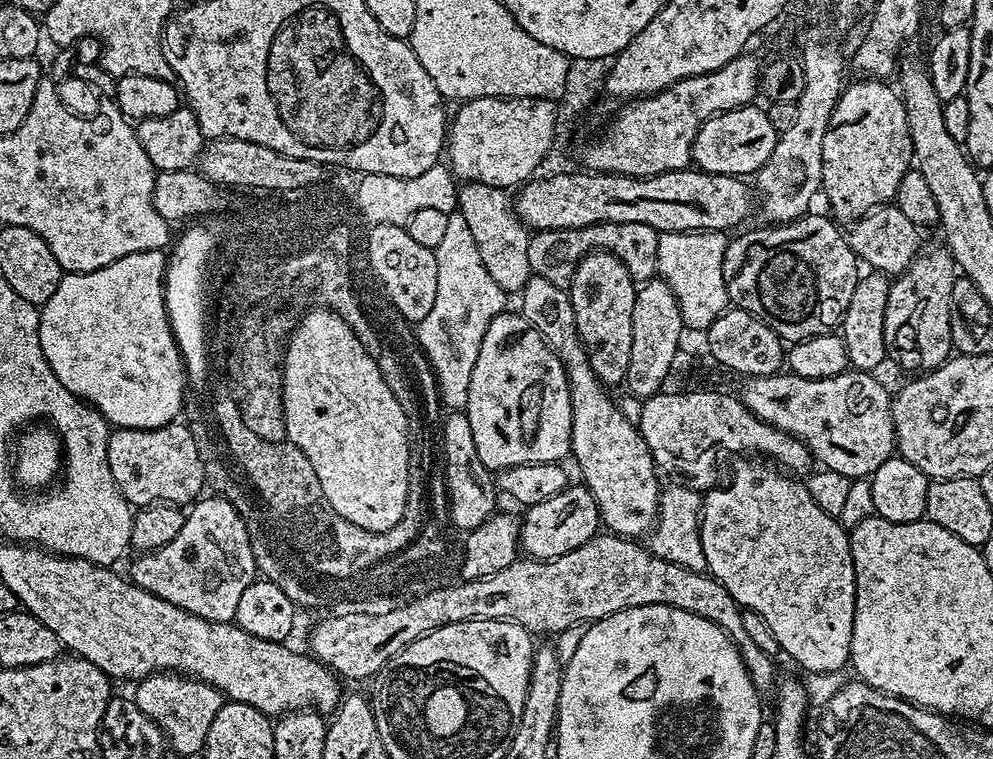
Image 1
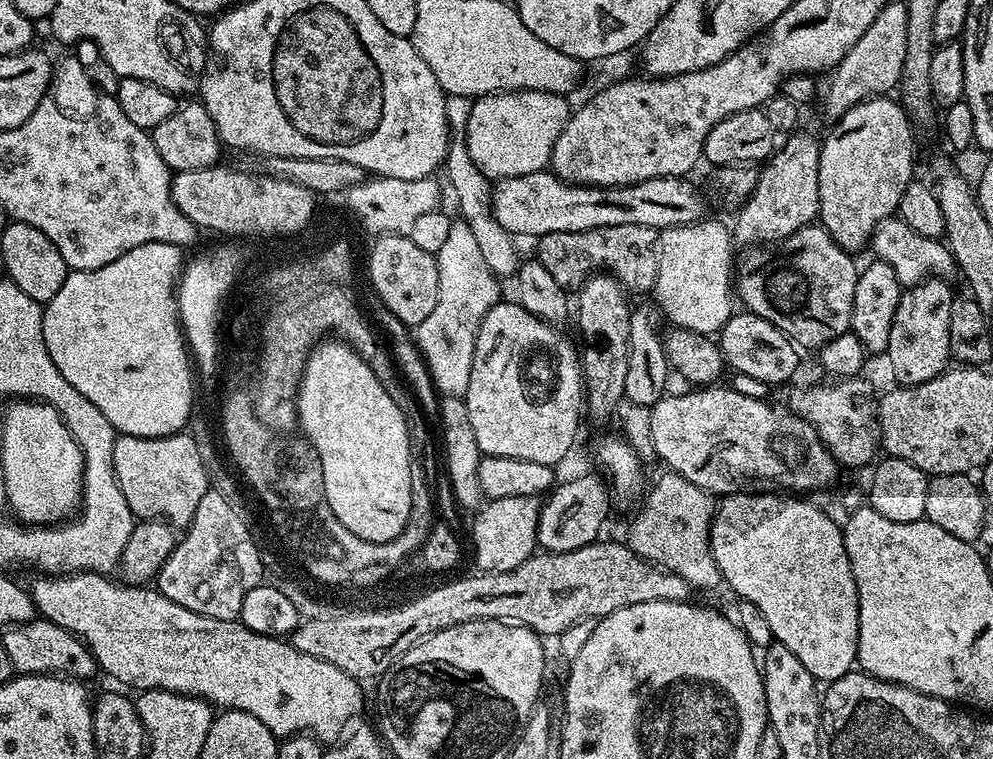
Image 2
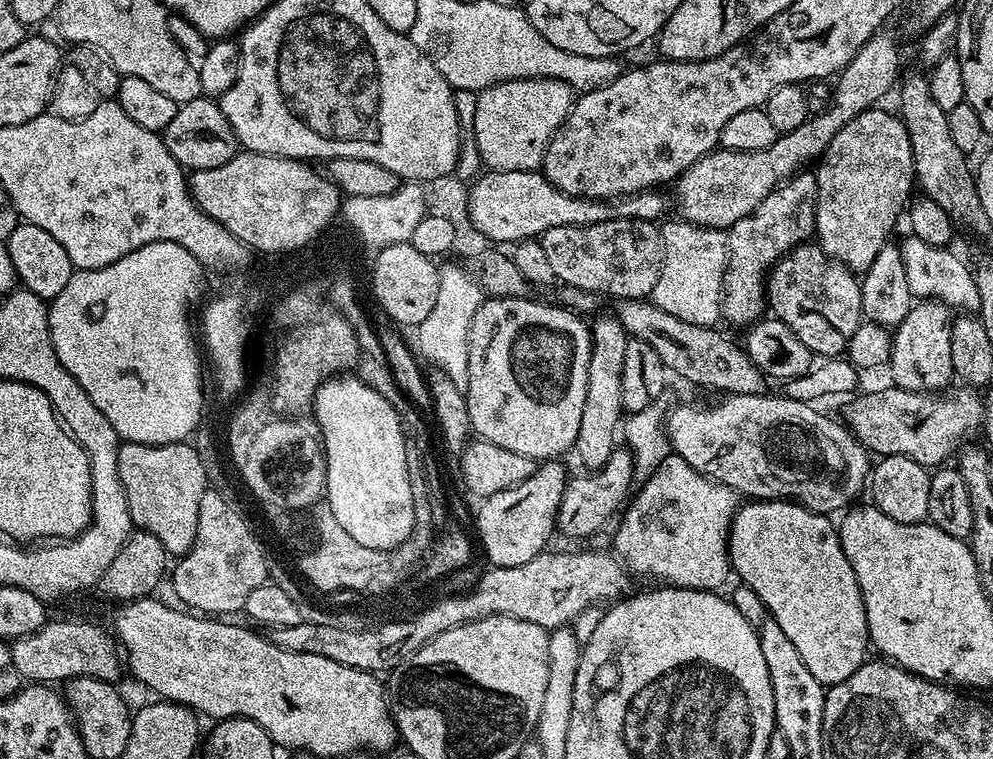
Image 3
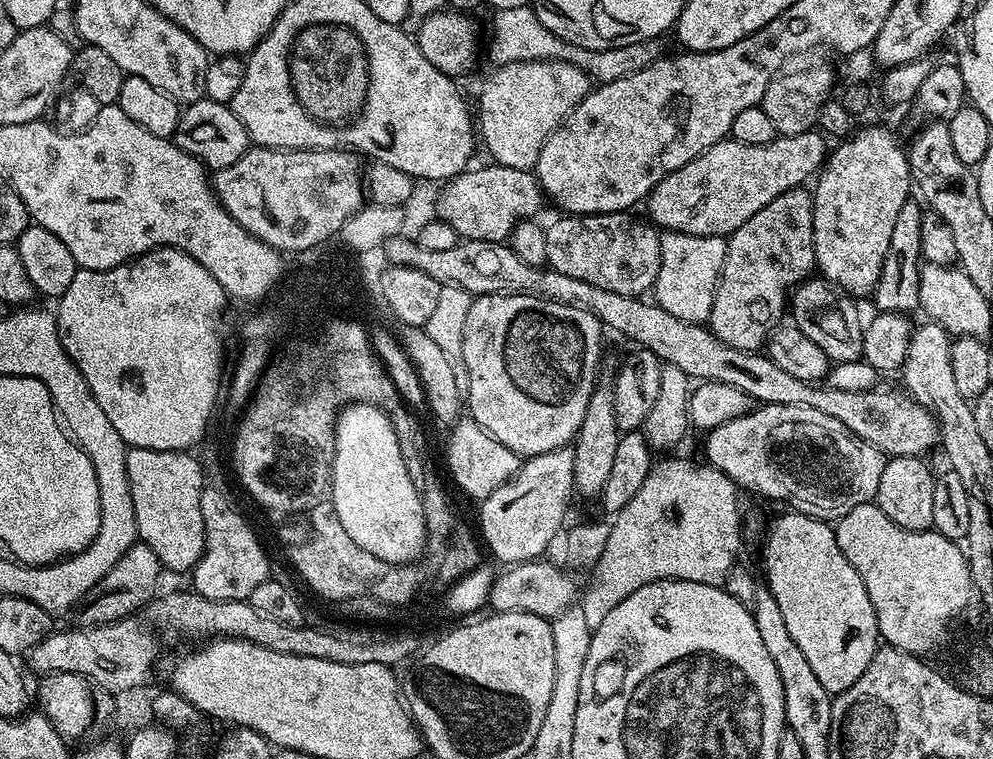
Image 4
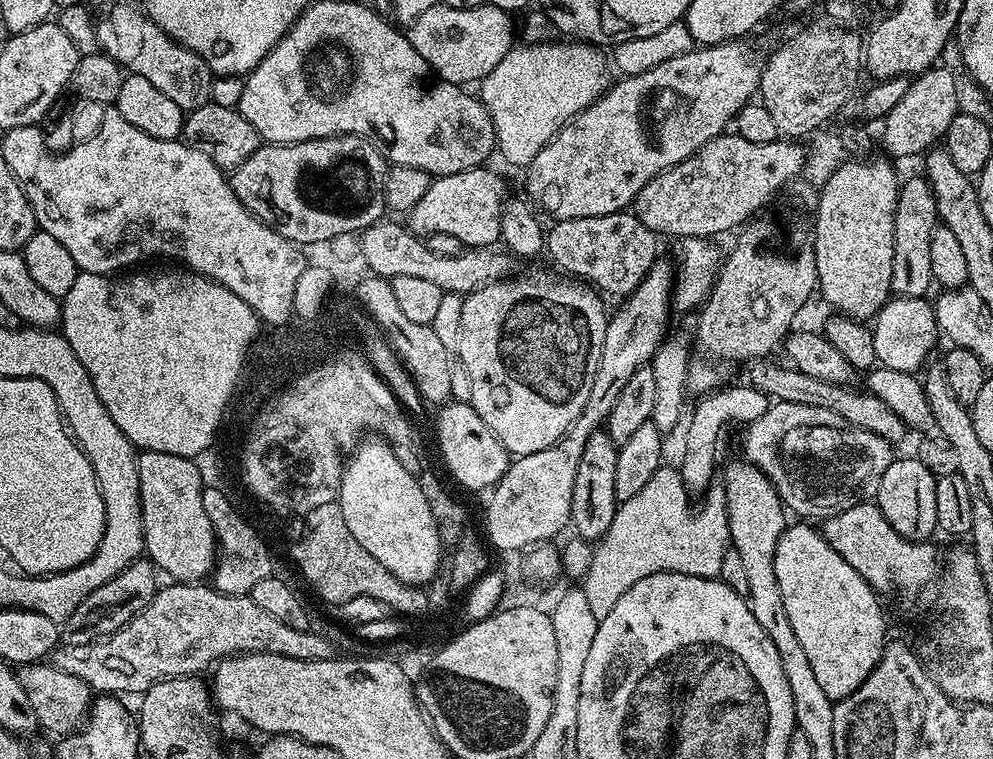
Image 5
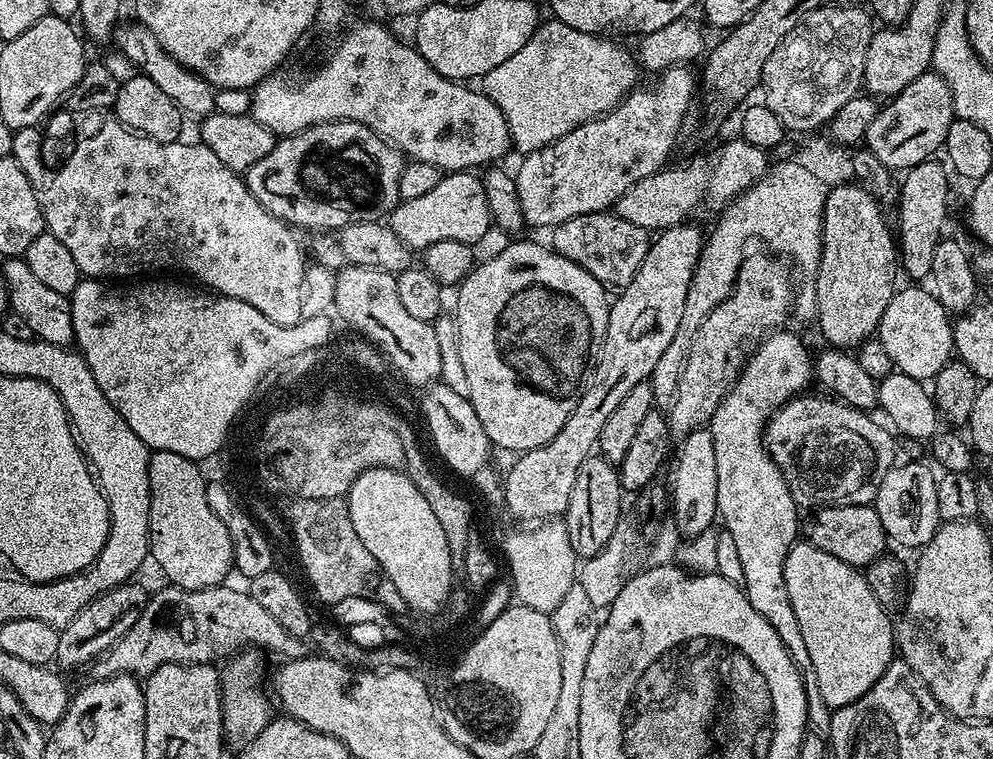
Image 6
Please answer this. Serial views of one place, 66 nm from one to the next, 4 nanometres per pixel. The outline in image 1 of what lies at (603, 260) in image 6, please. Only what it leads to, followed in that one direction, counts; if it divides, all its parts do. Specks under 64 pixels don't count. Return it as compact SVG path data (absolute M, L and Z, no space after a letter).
M602 222L566 230L541 228L529 235L529 270L531 275L546 278L546 282L554 282L554 286L568 290L572 286L574 270L583 256L591 252L612 252L630 270L633 280L651 280L657 275L660 235L654 226L646 226L642 222Z

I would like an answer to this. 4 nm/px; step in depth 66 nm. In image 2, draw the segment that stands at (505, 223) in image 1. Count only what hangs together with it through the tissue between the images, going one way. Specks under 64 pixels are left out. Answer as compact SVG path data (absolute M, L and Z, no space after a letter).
M447 95L446 116L449 132L448 152L444 163L444 171L454 190L460 208L459 215L470 226L470 230L477 239L478 250L485 258L486 264L490 266L497 277L505 278L515 275L516 269L520 265L520 257L514 248L515 241L511 233L507 232L504 227L500 226L491 214L492 184L478 166L474 165L474 160L470 156L469 147L466 146L466 129L470 120L470 110L472 109L473 99L464 95Z

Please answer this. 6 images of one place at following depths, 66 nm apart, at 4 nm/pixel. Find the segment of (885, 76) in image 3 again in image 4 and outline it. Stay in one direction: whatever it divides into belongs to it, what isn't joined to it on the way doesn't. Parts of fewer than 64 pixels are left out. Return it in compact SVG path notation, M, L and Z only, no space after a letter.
M816 130L793 136L777 135L775 140L762 146L746 146L731 138L722 139L707 148L698 158L686 162L686 166L674 170L666 178L662 178L662 182L652 187L652 191L646 197L647 219L660 230L727 238L734 230L738 230L738 226L742 226L742 222L754 218L754 214L758 214L762 206L774 202L778 194L807 185L809 183L807 180L811 181L824 166L826 159L824 141L825 137Z

